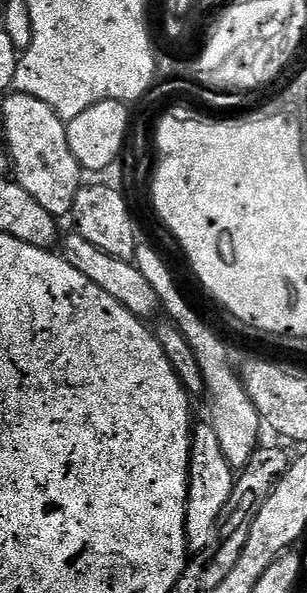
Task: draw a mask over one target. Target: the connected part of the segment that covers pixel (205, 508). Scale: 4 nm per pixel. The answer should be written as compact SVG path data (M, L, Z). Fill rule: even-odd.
M198 423L193 430L189 455L189 497L185 515L185 547L190 553L202 552L213 541L219 521L226 515L234 483L235 469L227 462L227 454L223 454L212 424Z

